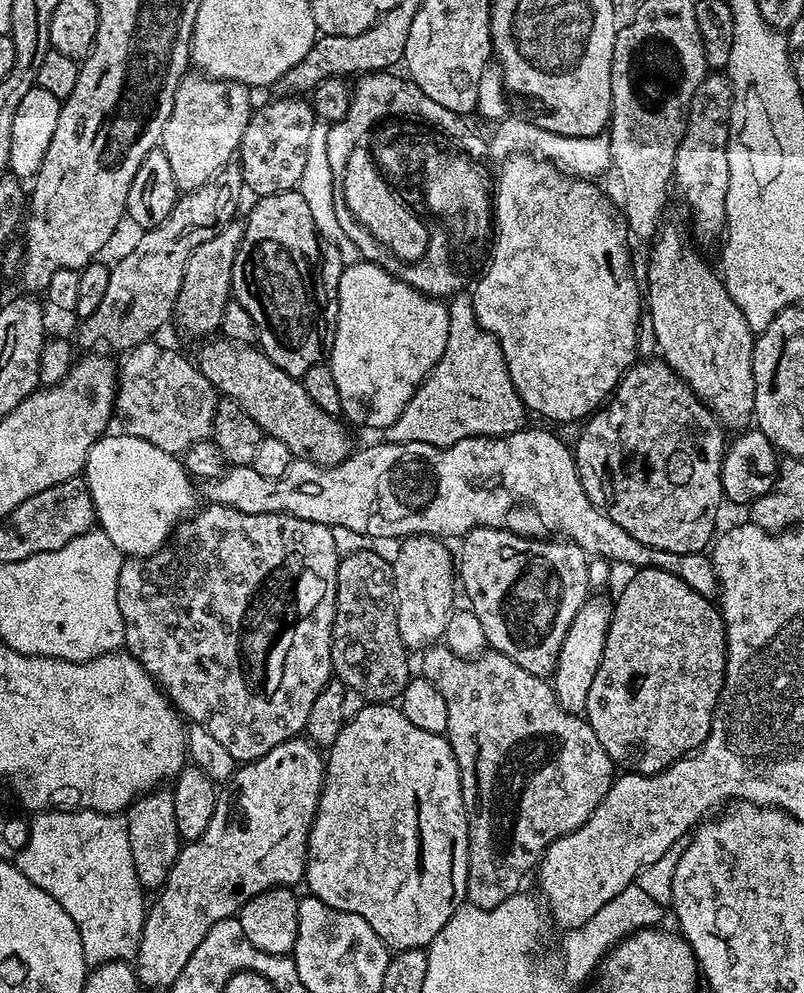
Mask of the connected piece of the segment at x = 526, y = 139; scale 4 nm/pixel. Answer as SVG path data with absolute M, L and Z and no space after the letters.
M511 116L505 117L495 125L495 132L490 140L490 146L488 145L489 153L492 153L498 157L498 160L507 159L513 155L517 150L529 150L535 155L543 155L553 164L555 164L561 171L567 172L569 175L579 176L581 178L598 178L604 171L609 171L612 162L612 155L609 150L609 140L605 133L600 133L594 136L566 136L560 134L554 134L552 131L548 131L545 128L538 127L535 121L524 120L522 118L511 118Z

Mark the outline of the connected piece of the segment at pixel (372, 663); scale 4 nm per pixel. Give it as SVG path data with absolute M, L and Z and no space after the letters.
M363 550L343 557L336 575L336 613L332 623L332 670L335 679L362 694L365 702L396 702L406 690L409 649L398 634L396 591L392 585L392 566L376 552Z

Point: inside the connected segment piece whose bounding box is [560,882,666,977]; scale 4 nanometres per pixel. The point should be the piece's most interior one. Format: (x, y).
(584, 948)

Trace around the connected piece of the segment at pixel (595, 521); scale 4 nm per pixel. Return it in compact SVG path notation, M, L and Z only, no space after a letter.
M525 426L508 436L471 436L454 442L449 448L430 446L426 442L368 444L365 448L357 447L346 459L329 468L309 460L293 459L288 473L282 478L265 478L249 465L237 464L225 467L216 479L205 479L202 496L208 504L242 510L242 514L290 514L294 518L326 524L329 528L346 526L372 540L395 541L418 535L462 538L473 528L507 528L517 536L529 538L544 538L551 534L571 540L590 558L606 560L613 565L629 564L632 570L666 570L682 578L690 590L698 590L698 594L709 598L717 595L720 586L712 561L704 552L670 554L666 550L646 546L595 508L584 493L573 449L569 445L567 448L554 433L544 428Z

